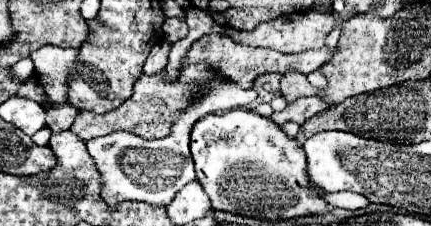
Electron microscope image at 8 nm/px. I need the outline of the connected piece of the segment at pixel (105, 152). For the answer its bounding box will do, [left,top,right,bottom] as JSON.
[87,61,215,205]

